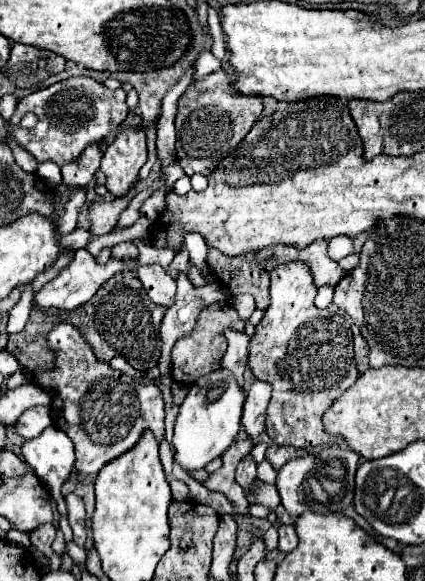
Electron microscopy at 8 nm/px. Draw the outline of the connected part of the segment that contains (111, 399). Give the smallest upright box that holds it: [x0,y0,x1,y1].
[35,324,165,474]

